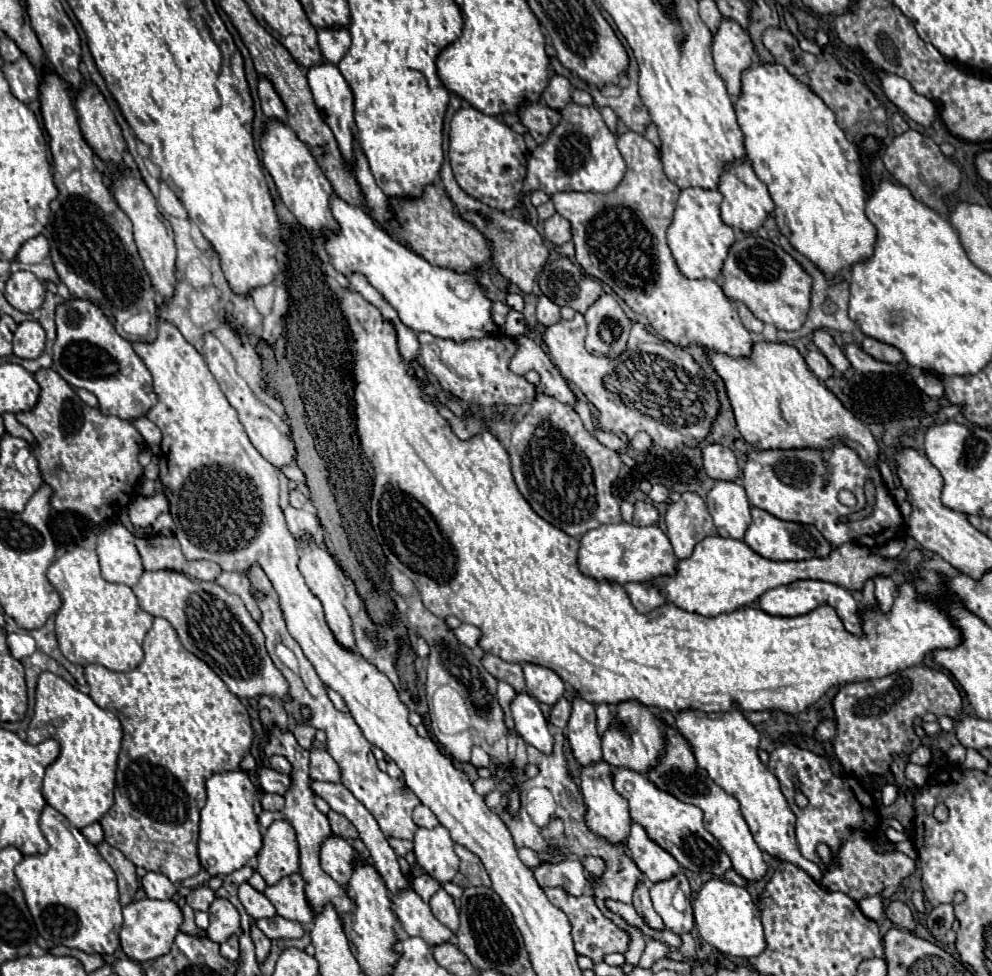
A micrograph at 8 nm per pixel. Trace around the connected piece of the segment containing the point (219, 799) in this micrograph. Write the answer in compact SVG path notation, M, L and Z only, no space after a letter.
M222 772L206 780L208 800L200 810L200 840L198 856L202 868L212 876L226 876L240 870L248 858L256 856L262 848L260 824L254 814L254 794L256 788L246 772Z

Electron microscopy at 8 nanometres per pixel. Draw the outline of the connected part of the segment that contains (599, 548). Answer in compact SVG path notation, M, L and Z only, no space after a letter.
M620 522L620 524L598 526L582 536L578 552L578 568L596 580L612 580L618 584L652 582L660 576L674 576L676 558L668 536L658 526L638 528L634 524Z

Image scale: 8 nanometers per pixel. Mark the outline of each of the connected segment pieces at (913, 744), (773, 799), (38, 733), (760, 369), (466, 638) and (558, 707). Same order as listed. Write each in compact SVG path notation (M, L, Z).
M912 666L878 680L862 680L846 684L834 698L838 734L834 740L836 758L844 770L854 776L886 774L892 754L910 754L920 746L920 738L912 730L916 716L932 712L958 718L962 698L954 682L940 670Z
M734 702L728 712L714 712L714 714L694 710L694 708L680 710L680 712L676 712L676 728L692 744L698 766L704 768L708 772L708 776L720 788L724 788L728 794L732 794L740 802L742 816L750 828L756 844L762 850L766 850L768 854L800 866L816 882L820 882L824 872L818 864L806 860L800 854L796 834L794 834L796 816L788 808L788 802L780 792L778 778L770 770L766 770L766 766L760 762L760 758L758 758L760 734L754 728L754 724L748 722L748 718L738 708L738 704Z
M42 672L36 688L34 718L28 726L28 742L60 742L60 756L46 768L42 796L46 804L64 814L78 830L100 822L114 804L114 774L122 742L122 726L114 712L102 710L90 696L76 690L62 676Z
M754 342L748 356L734 358L704 348L712 368L724 380L734 418L744 440L760 450L770 448L832 448L836 442L852 446L862 460L874 464L878 444L872 432L842 406L842 402L808 368L796 346L784 342Z
M460 624L460 628L454 630L454 634L456 634L458 640L462 640L462 644L466 644L468 648L478 646L480 636L482 636L482 632L480 632L476 626L472 626L472 624Z
M560 698L560 700L552 706L550 718L552 718L552 726L556 726L556 728L564 728L566 722L568 722L568 718L570 718L570 700Z

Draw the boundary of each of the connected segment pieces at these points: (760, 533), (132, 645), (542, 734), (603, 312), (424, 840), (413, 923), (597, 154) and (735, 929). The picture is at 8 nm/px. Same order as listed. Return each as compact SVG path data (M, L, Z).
M752 506L752 524L744 534L744 542L768 560L808 560L816 556L828 556L830 544L822 538L822 534L814 526L802 526L796 522L784 522L766 510Z
M76 546L72 552L54 560L46 576L62 596L62 608L56 614L56 638L60 652L72 664L100 664L114 672L130 672L142 662L142 640L152 628L154 616L140 610L128 586L106 582L100 576L96 550Z
M518 694L514 698L510 710L512 710L516 730L526 740L526 744L534 746L542 754L552 754L554 738L548 730L548 722L546 722L542 710L538 708L536 700L526 694Z
M602 294L584 314L588 334L586 334L586 350L594 356L616 358L624 352L628 334L632 328L630 318L618 306L618 302Z
M444 826L432 830L418 828L414 836L414 854L416 862L440 884L450 882L458 872L460 860L454 852L450 832Z
M406 886L392 894L392 908L400 918L404 930L410 936L422 938L428 946L436 946L448 942L452 932L434 918L430 906L414 892L412 886Z
M570 102L558 112L560 122L552 128L548 140L538 144L528 158L522 196L532 194L536 190L544 190L548 196L554 196L556 192L614 190L626 172L626 164L616 148L616 136L604 124L598 108Z
M714 878L702 886L692 906L694 906L694 922L698 932L706 942L710 942L724 956L752 958L766 948L760 910L746 888Z

